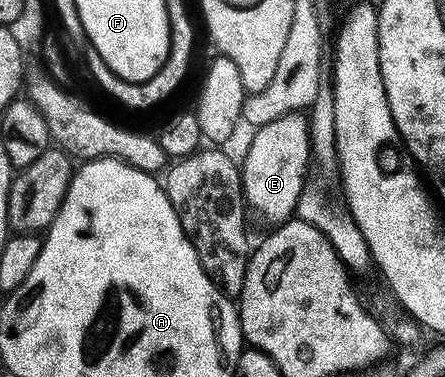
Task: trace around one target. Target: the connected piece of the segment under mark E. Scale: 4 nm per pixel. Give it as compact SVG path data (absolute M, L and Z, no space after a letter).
M304 111L287 113L273 122L258 127L253 132L253 141L245 152L245 161L240 161L241 185L245 191L245 203L248 211L253 212L269 226L280 226L297 211L300 194L307 187L305 171L311 166L311 149L309 138L309 116Z

